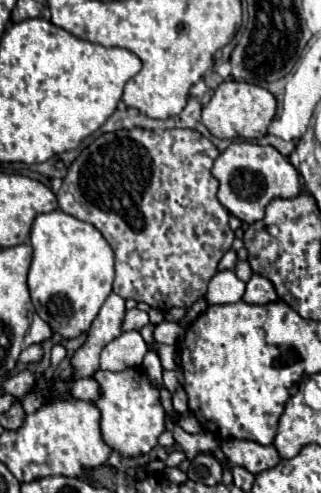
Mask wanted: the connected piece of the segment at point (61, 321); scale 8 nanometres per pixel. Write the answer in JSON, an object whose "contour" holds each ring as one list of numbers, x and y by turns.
{"contour":[[62,210,38,214,32,224,30,242,34,258,28,274,28,288,34,310,62,338,74,338,88,332,100,306,112,294,112,248,92,224,64,214]]}

